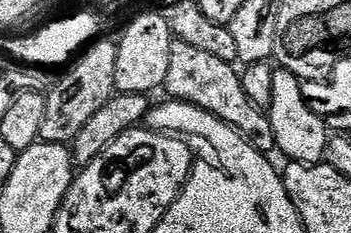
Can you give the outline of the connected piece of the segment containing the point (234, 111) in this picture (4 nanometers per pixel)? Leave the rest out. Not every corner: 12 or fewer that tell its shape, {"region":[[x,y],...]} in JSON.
{"region":[[172,39],[165,92],[209,110],[259,152],[271,117],[235,64]]}

